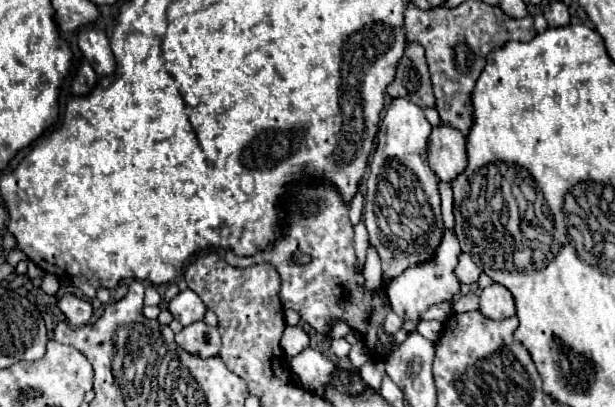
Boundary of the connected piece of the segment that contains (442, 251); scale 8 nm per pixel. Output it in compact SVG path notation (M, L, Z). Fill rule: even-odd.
M448 228L442 230L442 240L436 248L436 252L422 264L410 266L406 268L400 276L396 276L388 286L388 298L390 298L390 306L398 316L404 316L408 320L406 328L412 330L418 324L418 316L428 310L430 306L438 306L442 302L450 302L458 292L460 292L460 280L456 278L454 270L458 266L458 256L460 256L460 246L458 240L454 236L454 232L450 232Z

